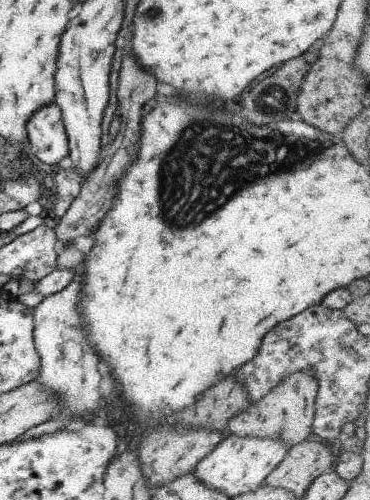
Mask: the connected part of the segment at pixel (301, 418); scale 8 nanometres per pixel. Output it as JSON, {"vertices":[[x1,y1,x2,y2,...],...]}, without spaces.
{"vertices":[[293,371,271,387,259,401,251,402,247,407,229,419,229,433,242,437,267,437,283,439,289,446,305,442,312,437,314,419,314,399,318,390,313,371]]}

